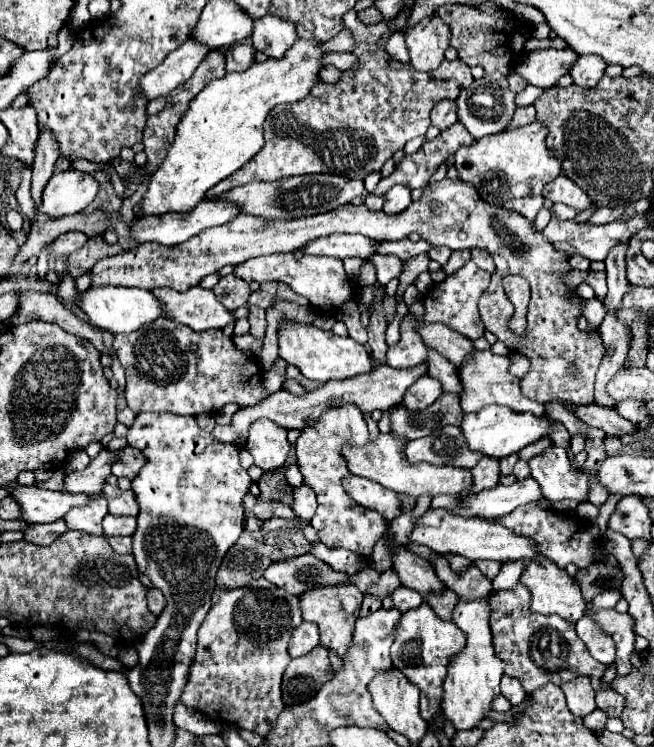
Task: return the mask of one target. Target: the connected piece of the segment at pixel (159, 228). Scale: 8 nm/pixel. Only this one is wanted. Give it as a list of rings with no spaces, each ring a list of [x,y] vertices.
[[[203,200],[201,204],[197,204],[191,212],[187,214],[177,214],[177,212],[169,212],[167,216],[143,216],[143,218],[135,218],[135,222],[129,226],[129,238],[137,244],[143,242],[157,242],[157,244],[165,244],[165,246],[175,246],[181,244],[185,240],[189,240],[191,236],[213,228],[213,226],[221,226],[225,222],[229,222],[233,216],[237,216],[239,210],[235,204],[225,202],[225,200]]]

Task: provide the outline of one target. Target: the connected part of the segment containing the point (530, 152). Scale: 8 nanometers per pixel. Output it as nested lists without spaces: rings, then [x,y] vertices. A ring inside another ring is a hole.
[[[535,120],[515,130],[485,136],[473,146],[463,146],[453,156],[459,178],[473,184],[479,196],[493,206],[503,206],[515,198],[543,196],[545,184],[561,174],[561,164],[547,152],[545,136],[547,128]]]

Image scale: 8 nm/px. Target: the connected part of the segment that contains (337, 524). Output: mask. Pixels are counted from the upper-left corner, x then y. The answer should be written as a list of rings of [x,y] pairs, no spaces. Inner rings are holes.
[[[343,404],[327,410],[319,422],[301,430],[301,436],[295,442],[297,448],[297,466],[303,474],[303,482],[311,486],[317,494],[317,512],[311,520],[317,530],[319,542],[327,548],[345,548],[359,556],[369,558],[373,554],[375,542],[387,532],[387,520],[375,510],[367,510],[361,504],[355,504],[343,488],[343,480],[351,476],[347,460],[341,452],[345,446],[363,446],[369,442],[367,424],[361,410],[353,404]]]

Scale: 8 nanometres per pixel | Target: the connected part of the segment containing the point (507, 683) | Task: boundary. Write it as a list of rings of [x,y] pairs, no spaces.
[[[503,676],[503,680],[501,680],[501,694],[503,694],[513,706],[521,704],[521,702],[527,698],[525,692],[523,692],[523,688],[521,688],[521,684],[519,684],[519,680],[509,678],[509,676]]]

